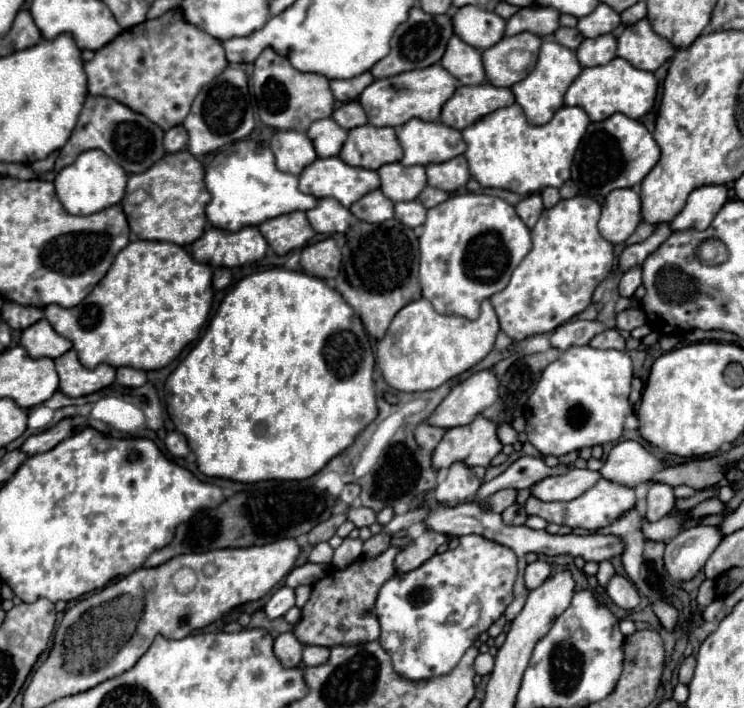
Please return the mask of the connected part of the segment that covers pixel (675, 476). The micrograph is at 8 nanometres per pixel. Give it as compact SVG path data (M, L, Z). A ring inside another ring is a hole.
M693 459L689 463L663 469L663 473L655 475L655 481L667 483L671 487L689 485L693 489L703 489L715 485L719 479L723 479L721 465L713 459Z

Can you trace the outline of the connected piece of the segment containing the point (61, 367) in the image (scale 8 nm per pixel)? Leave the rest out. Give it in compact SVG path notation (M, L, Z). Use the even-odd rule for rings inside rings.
M75 349L57 357L55 367L59 373L59 391L69 397L83 397L101 391L115 381L115 367L97 365L95 369L87 369L79 363Z

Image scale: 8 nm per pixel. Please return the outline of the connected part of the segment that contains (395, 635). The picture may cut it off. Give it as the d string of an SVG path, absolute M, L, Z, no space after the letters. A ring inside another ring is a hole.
M463 535L459 537L459 545L455 549L433 555L419 569L413 569L401 577L393 575L381 587L375 603L375 613L381 625L379 643L389 653L393 669L409 681L425 681L449 675L457 667L463 653L479 639L479 635L505 613L507 605L513 601L513 585L517 573L517 555L509 547L483 535ZM469 609L477 609L479 619L471 623L465 621Z

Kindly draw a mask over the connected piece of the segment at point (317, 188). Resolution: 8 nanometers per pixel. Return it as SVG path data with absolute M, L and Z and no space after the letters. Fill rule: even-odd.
M327 157L327 159L317 159L311 165L307 165L307 169L303 169L303 173L299 175L299 189L317 199L335 197L341 205L351 207L355 201L359 201L369 191L379 189L379 175L377 171L371 171L371 169L351 167L341 157Z

